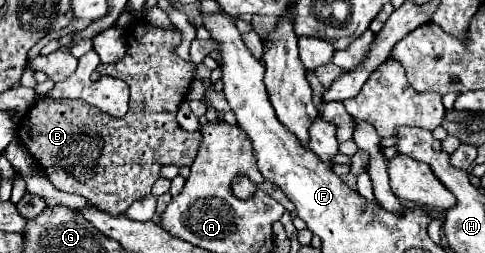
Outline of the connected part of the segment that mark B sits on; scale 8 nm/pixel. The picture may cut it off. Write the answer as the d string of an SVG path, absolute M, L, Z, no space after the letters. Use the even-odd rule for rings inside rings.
M135 20L127 28L127 42L129 50L119 64L99 64L97 70L91 74L91 80L99 80L101 76L113 76L123 80L131 88L129 98L129 112L121 118L113 118L99 108L83 102L83 100L53 100L43 98L33 104L29 114L23 118L19 126L19 138L23 146L31 152L37 164L47 172L53 186L63 192L79 194L99 210L109 214L125 212L135 200L147 196L159 178L159 172L167 164L177 166L191 166L195 154L199 152L201 132L187 132L179 126L177 113L189 92L195 66L183 58L179 58L171 48L181 44L181 30L177 28L159 28L147 20Z

